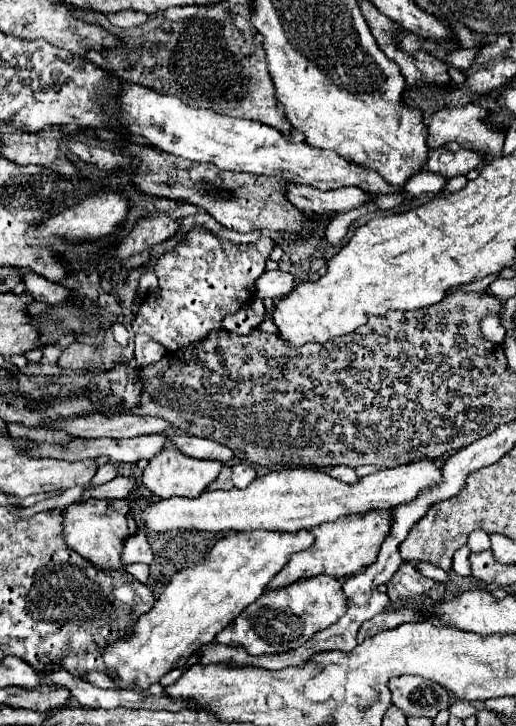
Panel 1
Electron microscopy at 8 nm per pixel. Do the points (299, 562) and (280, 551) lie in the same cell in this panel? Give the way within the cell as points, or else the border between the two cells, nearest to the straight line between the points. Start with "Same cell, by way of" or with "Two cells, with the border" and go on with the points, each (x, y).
Two cells, with the border (265, 592), (270, 581), (288, 564), (290, 555), (306, 550), (314, 544), (315, 537), (310, 530)

